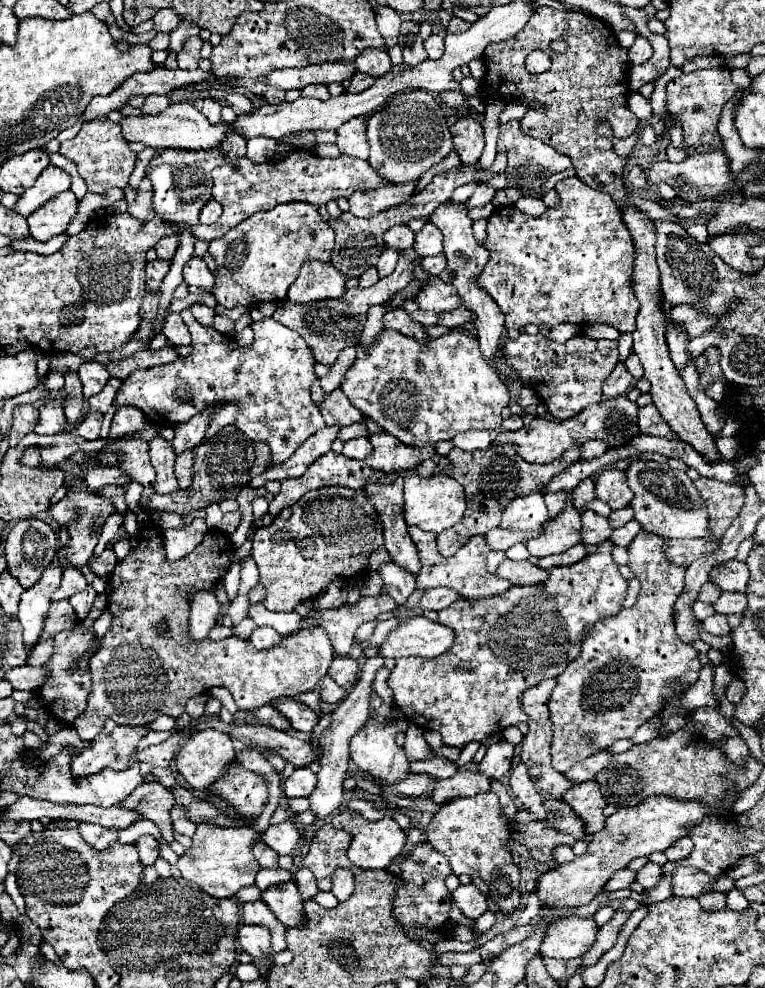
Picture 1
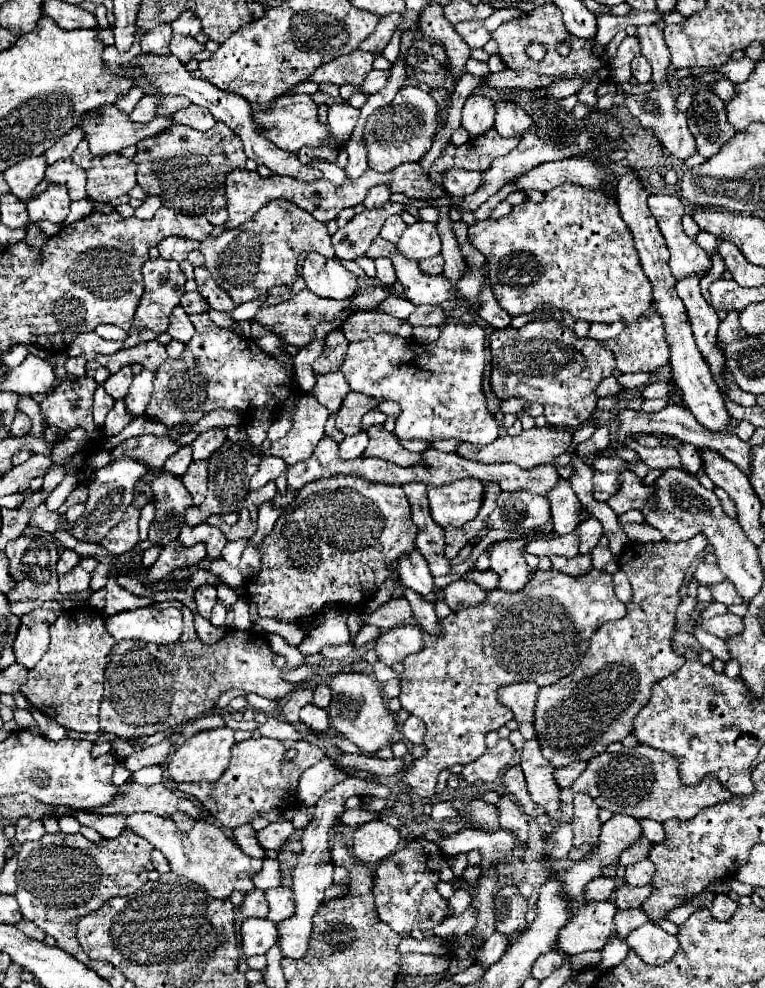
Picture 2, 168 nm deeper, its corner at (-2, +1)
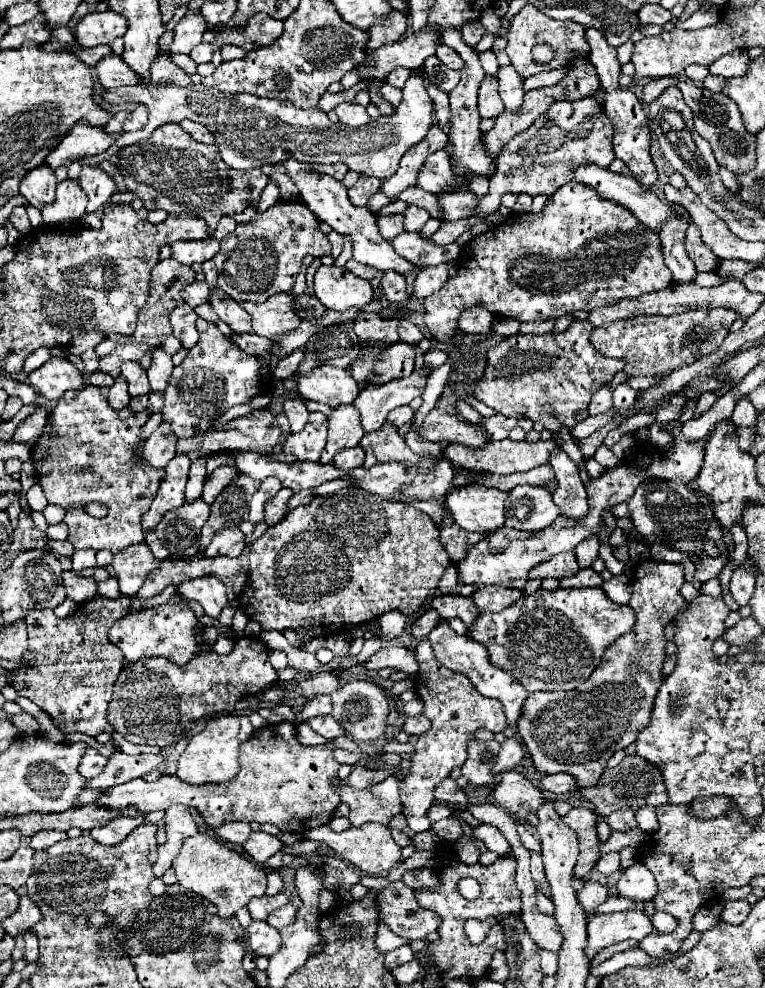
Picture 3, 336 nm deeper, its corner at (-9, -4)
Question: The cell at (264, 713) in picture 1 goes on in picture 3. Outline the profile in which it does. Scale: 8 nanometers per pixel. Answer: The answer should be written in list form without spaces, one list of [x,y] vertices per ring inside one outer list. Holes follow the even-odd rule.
[[[319,672],[319,674],[313,674],[305,680],[301,680],[301,688],[303,688],[305,698],[313,698],[317,694],[331,694],[337,688],[341,688],[341,684],[343,684],[341,678],[331,672]]]

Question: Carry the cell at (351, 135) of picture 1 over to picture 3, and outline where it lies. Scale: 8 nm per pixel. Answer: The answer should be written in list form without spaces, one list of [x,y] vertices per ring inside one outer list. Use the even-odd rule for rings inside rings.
[[[341,102],[341,104],[337,104],[335,112],[337,112],[337,116],[339,116],[339,120],[341,120],[343,124],[353,126],[353,128],[371,122],[367,110],[365,110],[363,106],[355,104],[355,102]]]

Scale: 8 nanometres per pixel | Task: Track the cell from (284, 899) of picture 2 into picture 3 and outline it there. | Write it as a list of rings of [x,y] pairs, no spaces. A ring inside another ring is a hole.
[[[287,904],[287,906],[279,908],[279,910],[275,910],[273,914],[269,914],[267,922],[269,922],[273,928],[281,930],[281,928],[285,928],[285,926],[289,926],[289,924],[295,922],[295,914],[297,914],[297,908],[295,908],[293,904]]]

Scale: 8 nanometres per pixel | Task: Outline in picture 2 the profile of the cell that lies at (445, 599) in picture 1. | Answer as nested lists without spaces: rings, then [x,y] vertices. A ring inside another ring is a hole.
[[[454,581],[444,589],[444,603],[452,609],[452,611],[460,611],[466,607],[474,607],[478,605],[482,599],[486,597],[486,591],[480,589],[476,583],[472,581]]]

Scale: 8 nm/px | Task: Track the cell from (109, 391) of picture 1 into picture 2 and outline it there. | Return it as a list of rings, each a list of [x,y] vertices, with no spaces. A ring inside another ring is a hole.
[[[124,367],[118,373],[110,375],[110,379],[104,383],[104,389],[112,399],[124,399],[130,383],[132,383],[132,371],[130,367]]]

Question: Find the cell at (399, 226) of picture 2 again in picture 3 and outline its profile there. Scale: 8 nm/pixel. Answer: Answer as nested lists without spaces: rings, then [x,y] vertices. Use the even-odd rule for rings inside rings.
[[[379,210],[373,212],[373,216],[377,218],[377,226],[379,232],[385,240],[393,240],[397,234],[403,232],[403,214],[389,214],[389,216],[381,216]]]

